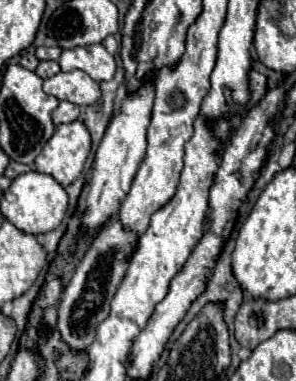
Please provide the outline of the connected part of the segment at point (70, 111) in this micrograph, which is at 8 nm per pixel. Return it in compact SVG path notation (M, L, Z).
M59 101L59 107L53 111L53 123L61 125L75 119L79 119L79 107L69 101Z

